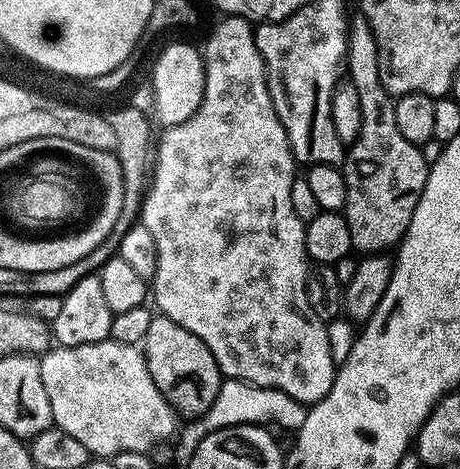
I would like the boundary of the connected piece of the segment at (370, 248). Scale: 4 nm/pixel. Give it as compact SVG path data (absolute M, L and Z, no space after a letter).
M356 16L348 23L348 60L346 63L347 81L354 84L354 88L358 88L358 104L360 105L360 131L358 136L351 139L350 145L346 150L346 157L342 163L344 171L344 179L346 180L346 204L343 208L344 219L350 228L350 240L352 241L353 251L359 252L361 255L378 254L381 252L391 251L399 246L404 238L406 228L410 224L410 216L414 216L414 208L418 208L418 196L422 196L422 188L426 188L426 176L428 175L429 164L423 159L421 147L410 144L410 140L406 140L406 136L402 136L402 132L398 129L398 119L394 117L394 108L396 107L396 98L390 92L386 92L386 88L382 84L382 76L378 76L378 44L374 32L370 28L367 18Z

